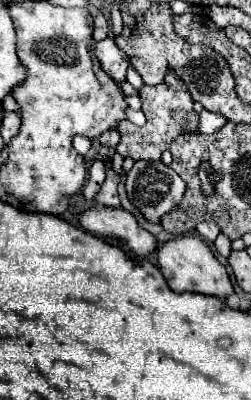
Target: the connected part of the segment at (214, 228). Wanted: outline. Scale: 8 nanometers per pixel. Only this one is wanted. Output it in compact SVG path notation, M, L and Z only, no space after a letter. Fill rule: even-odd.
M204 221L204 223L196 225L196 231L198 231L198 235L200 235L204 241L208 241L208 243L212 243L212 241L218 237L218 233L220 233L220 229L218 229L218 225L216 225L214 221Z

